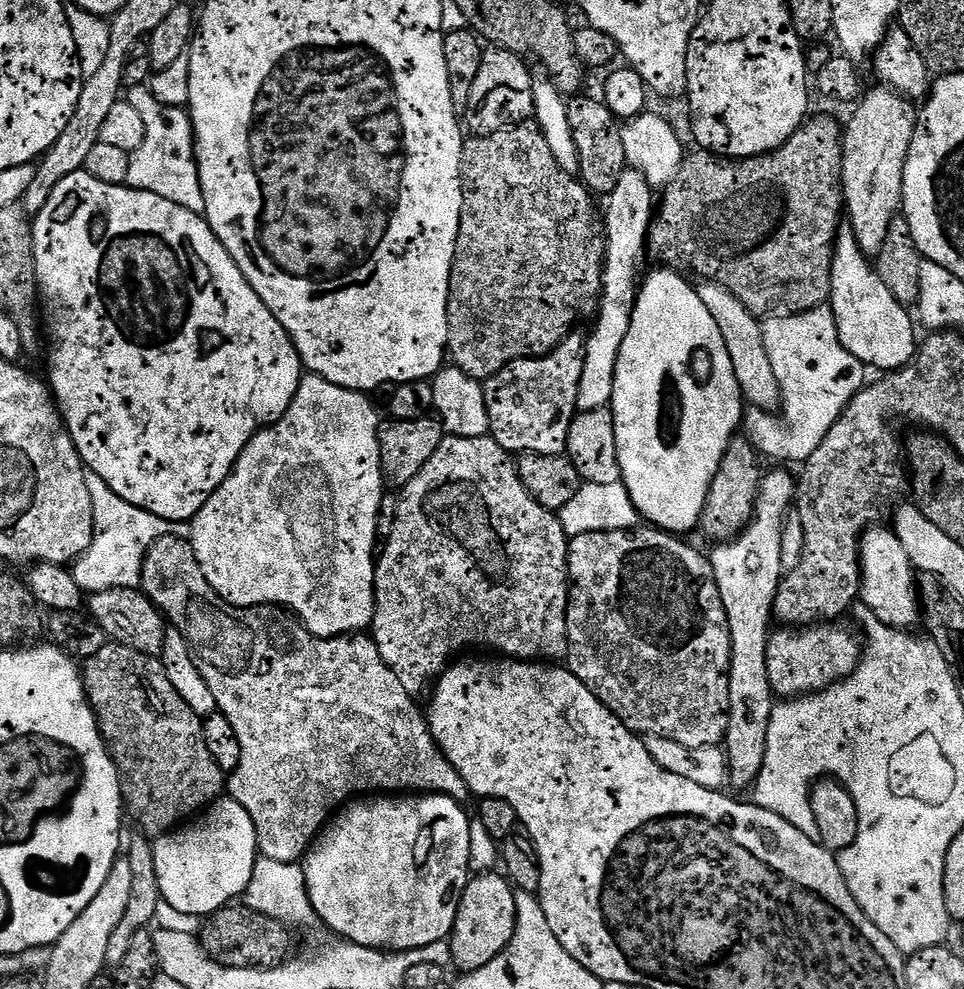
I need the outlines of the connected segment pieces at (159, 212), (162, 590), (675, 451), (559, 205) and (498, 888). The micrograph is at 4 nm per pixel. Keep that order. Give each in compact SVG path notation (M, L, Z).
M83 170L70 174L66 178L62 178L62 182L58 182L58 186L54 186L54 194L50 194L46 206L42 206L42 210L32 220L32 245L34 246L34 262L36 263L38 304L42 309L42 324L46 329L46 340L52 343L52 349L48 352L48 376L46 375L46 380L51 387L54 403L60 409L60 415L63 416L64 424L68 427L70 438L74 442L78 454L84 459L85 469L102 477L106 486L110 486L110 490L114 490L114 494L118 494L118 498L126 498L126 502L130 502L150 514L158 514L158 518L177 522L191 521L192 517L198 514L198 510L202 510L202 506L206 506L210 494L214 494L214 490L218 490L218 486L222 486L222 482L226 482L226 478L232 472L232 467L238 462L238 458L244 447L250 442L250 438L254 438L254 434L258 434L276 420L280 420L282 414L286 414L290 402L294 402L294 394L298 394L298 386L300 385L302 365L300 355L290 338L290 334L286 334L282 322L278 322L278 318L274 318L274 314L270 314L266 302L262 302L262 298L258 298L258 294L254 294L250 282L246 282L242 270L238 270L238 262L234 262L234 258L230 258L226 246L222 246L222 242L216 237L214 230L208 225L203 215L199 212L186 210L174 202L166 202L166 198L158 198L158 194L150 194L122 184L98 182L98 178L94 178L89 172Z
M180 534L167 536L154 542L154 546L150 546L142 566L140 588L144 595L150 597L152 603L164 613L167 623L184 633L188 645L192 648L192 655L196 658L198 670L206 686L210 686L211 692L214 693L217 709L223 716L230 718L230 726L234 726L234 731L238 733L242 758L235 770L227 777L226 792L231 799L240 803L242 810L246 810L246 814L250 814L256 830L256 846L263 859L283 864L303 861L304 853L312 847L313 840L320 835L324 825L332 819L337 809L347 805L349 801L361 794L437 794L452 796L461 802L469 799L470 793L462 774L454 770L454 766L432 737L427 715L422 711L421 705L420 708L416 705L417 701L408 693L406 686L402 686L398 674L394 674L394 670L390 670L390 666L382 662L382 654L378 654L378 646L373 642L371 635L349 634L322 638L308 631L299 620L279 606L262 604L258 608L235 608L212 589L210 582L206 582L206 574L202 574L202 566L198 566L198 558L194 554L191 543L185 537L183 540L182 536Z
M663 266L657 272L647 273L646 279L639 285L638 295L636 297L636 305L634 306L634 314L632 315L632 321L630 322L630 334L626 334L626 342L622 342L622 350L618 354L618 366L614 370L614 394L612 395L612 403L610 405L612 410L612 417L614 418L615 434L618 438L618 466L620 467L620 478L622 483L626 486L630 498L634 502L634 506L640 511L641 517L649 525L655 526L665 532L671 532L673 534L688 534L691 528L695 529L700 523L700 515L702 510L706 506L706 494L710 494L710 486L714 482L714 474L718 474L718 466L722 466L722 458L726 454L726 450L730 446L730 442L737 435L736 427L740 424L740 419L744 416L744 408L746 409L746 401L742 390L738 386L738 374L734 374L734 365L730 362L730 353L726 350L726 341L722 338L722 333L718 330L717 323L714 322L713 315L710 314L710 310L706 310L706 302L702 302L702 298L698 298L695 287L690 283L687 284L682 277L679 276L679 271L673 270L671 267Z
M535 122L515 124L513 128L503 128L489 136L472 136L465 139L462 175L464 201L448 291L448 352L455 367L483 382L498 370L502 370L511 360L527 360L530 356L544 356L552 352L567 336L573 335L575 328L572 327L583 316L591 317L595 313L604 274L604 237L602 220L598 215L598 208L596 212L597 201L593 193L589 192L573 173L562 171L554 154L550 154L550 146L546 146L546 138L541 134L539 124Z
M496 870L476 874L469 879L460 899L450 937L452 964L460 967L461 973L473 972L486 966L486 962L498 958L510 938L514 938L516 893L517 889L510 883L507 875Z

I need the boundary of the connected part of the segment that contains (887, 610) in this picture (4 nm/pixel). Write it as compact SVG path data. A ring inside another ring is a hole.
M872 526L860 537L860 594L863 607L869 608L883 624L892 628L911 629L911 624L919 625L922 620L922 609L918 595L918 573L912 566L910 554L906 554L906 546L892 531L891 527Z

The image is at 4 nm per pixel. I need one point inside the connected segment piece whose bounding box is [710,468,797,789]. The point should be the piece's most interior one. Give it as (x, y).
(748, 569)

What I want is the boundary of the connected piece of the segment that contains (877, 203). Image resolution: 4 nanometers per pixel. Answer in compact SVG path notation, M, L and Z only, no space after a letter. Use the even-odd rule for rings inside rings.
M887 86L869 87L851 109L852 117L843 129L844 157L842 158L842 183L847 227L854 230L858 246L870 258L882 250L886 230L901 211L902 178L906 170L906 154L914 138L918 108L908 97Z

